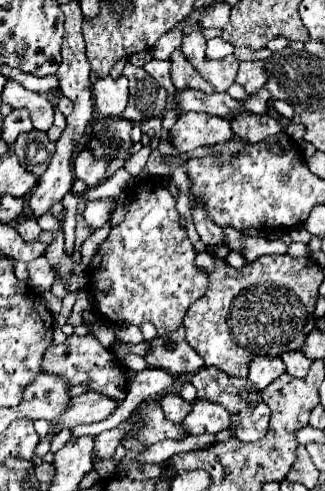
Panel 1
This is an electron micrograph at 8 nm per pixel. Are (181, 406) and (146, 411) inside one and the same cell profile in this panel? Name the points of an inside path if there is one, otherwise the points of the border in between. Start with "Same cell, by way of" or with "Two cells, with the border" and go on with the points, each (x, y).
Two cells, with the border (159, 398), (160, 405), (163, 409), (165, 418), (167, 420), (170, 420), (172, 423), (181, 423)

